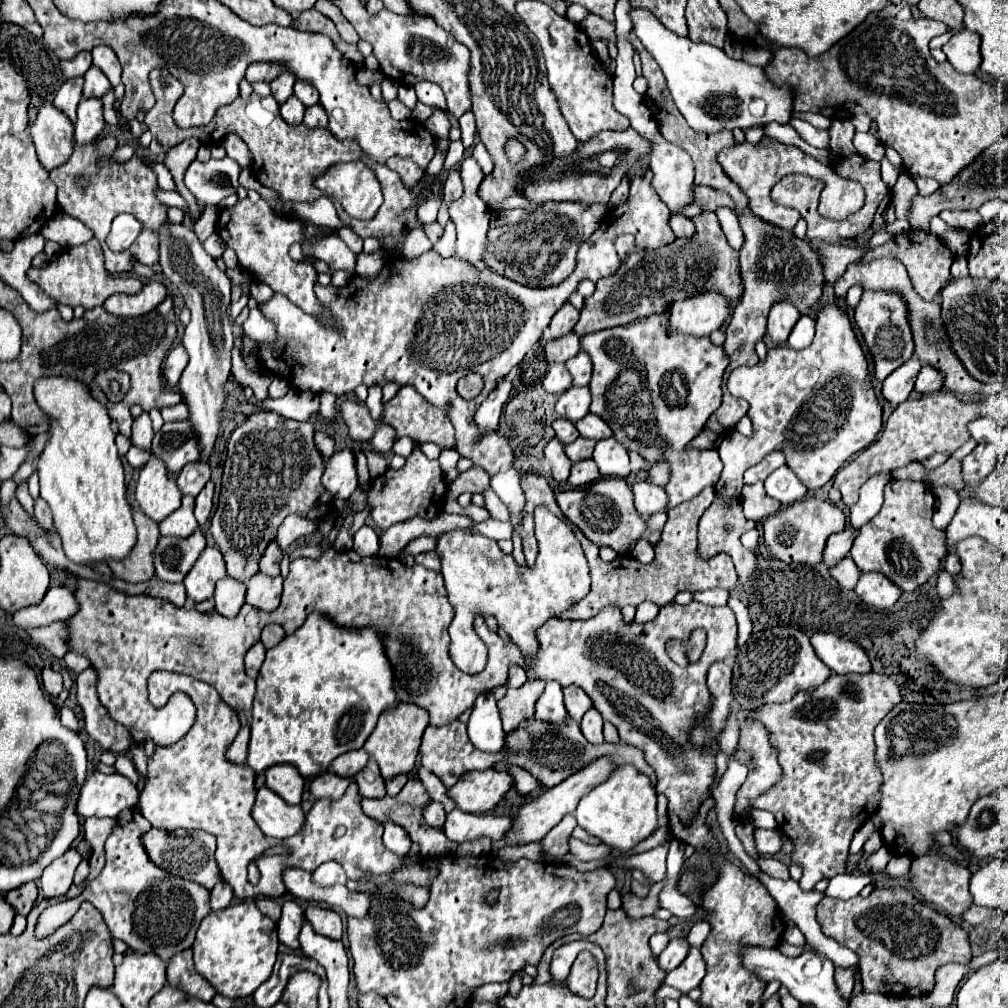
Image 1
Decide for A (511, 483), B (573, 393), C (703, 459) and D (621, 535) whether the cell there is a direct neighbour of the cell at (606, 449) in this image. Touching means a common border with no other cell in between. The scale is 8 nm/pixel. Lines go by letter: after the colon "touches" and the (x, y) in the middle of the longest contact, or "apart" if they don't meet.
A: apart
B: apart
C: touches (620, 443)
D: touches (612, 477)

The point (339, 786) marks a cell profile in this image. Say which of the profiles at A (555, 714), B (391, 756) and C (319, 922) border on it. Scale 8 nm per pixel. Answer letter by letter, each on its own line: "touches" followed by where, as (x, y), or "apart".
A: apart
B: apart
C: apart

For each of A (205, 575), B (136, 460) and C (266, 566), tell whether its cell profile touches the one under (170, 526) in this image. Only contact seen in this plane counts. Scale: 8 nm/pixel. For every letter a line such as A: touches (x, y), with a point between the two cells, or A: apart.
A: apart
B: apart
C: apart

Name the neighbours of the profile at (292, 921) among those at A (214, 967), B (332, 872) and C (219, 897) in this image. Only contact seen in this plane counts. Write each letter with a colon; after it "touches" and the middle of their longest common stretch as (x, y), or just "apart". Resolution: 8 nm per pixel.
A: touches (277, 933)
B: apart
C: apart

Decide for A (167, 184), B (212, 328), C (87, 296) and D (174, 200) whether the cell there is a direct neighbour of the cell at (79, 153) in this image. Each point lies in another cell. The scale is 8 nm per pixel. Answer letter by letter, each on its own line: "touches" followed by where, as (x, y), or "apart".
A: touches (156, 175)
B: touches (158, 240)
C: touches (103, 259)
D: touches (160, 200)

